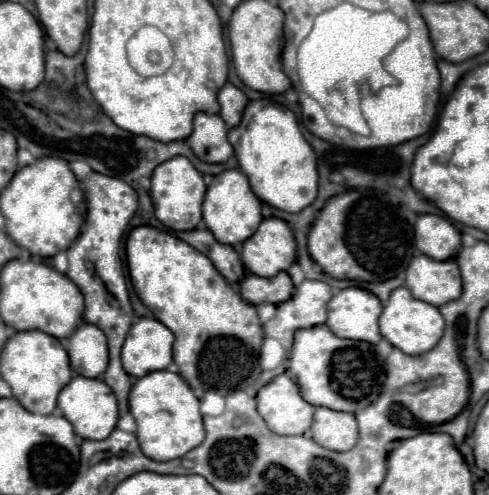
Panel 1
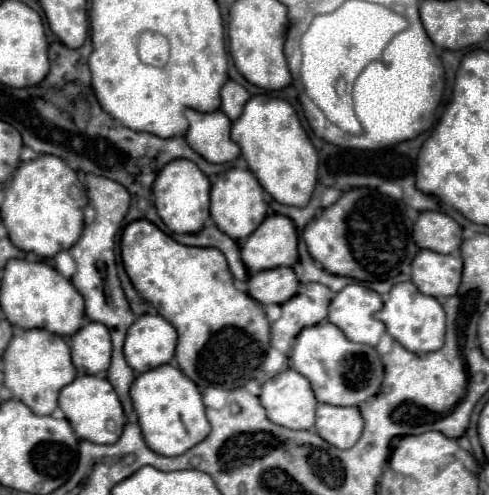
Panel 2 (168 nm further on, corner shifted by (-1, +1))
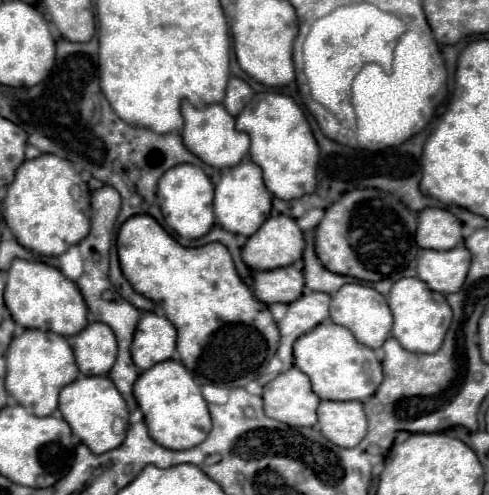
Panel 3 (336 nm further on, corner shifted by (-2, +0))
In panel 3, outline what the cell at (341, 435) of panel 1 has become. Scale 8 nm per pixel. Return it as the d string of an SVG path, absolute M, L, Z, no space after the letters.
M320 402L318 430L340 448L358 446L366 436L366 414L362 402Z

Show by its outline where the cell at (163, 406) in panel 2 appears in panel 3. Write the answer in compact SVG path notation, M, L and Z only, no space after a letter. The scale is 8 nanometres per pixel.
M166 360L142 372L134 384L134 398L144 414L150 438L168 450L190 450L198 446L212 428L200 386L192 380L188 368L176 360Z

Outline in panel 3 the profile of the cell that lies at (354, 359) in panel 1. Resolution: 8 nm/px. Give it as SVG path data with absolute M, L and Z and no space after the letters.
M318 324L294 342L294 366L300 368L310 380L312 390L320 400L364 400L376 392L382 382L382 364L372 348L356 342L354 334L338 324Z

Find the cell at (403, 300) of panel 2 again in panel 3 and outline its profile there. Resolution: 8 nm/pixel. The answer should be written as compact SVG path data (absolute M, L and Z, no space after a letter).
M400 278L394 282L390 294L388 294L388 306L394 316L394 326L392 326L392 336L410 352L422 352L422 354L432 354L438 352L446 330L452 320L450 306L446 304L444 294L432 292L422 284L418 278Z

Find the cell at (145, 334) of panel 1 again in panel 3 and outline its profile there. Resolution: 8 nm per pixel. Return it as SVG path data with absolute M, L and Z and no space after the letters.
M144 312L132 342L132 360L140 370L170 360L176 350L176 328L166 316Z

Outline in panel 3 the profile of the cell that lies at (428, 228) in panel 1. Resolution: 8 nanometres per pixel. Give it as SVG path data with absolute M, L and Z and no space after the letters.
M424 208L418 214L418 230L415 242L420 248L450 250L462 244L460 220L442 208Z

